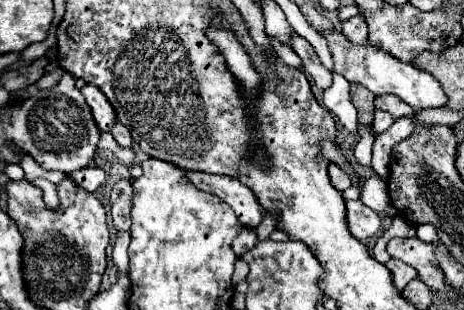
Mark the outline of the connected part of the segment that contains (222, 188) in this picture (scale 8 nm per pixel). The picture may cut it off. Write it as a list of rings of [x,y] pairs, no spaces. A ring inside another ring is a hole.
[[[191,171],[189,179],[197,185],[197,189],[207,191],[217,195],[221,201],[225,201],[237,215],[237,219],[245,227],[257,227],[263,211],[249,187],[245,187],[239,179],[235,177],[225,177],[225,175],[209,175],[201,171]]]

